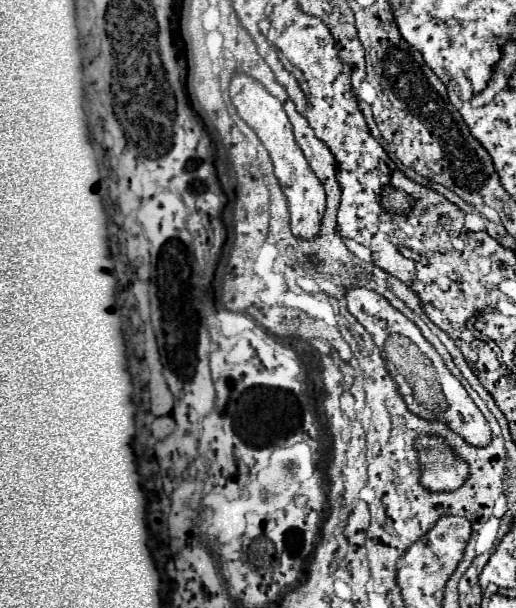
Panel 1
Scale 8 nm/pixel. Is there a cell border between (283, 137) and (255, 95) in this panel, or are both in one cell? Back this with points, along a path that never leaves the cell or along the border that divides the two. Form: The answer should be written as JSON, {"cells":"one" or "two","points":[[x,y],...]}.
{"cells":"one","points":[[266,114]]}

